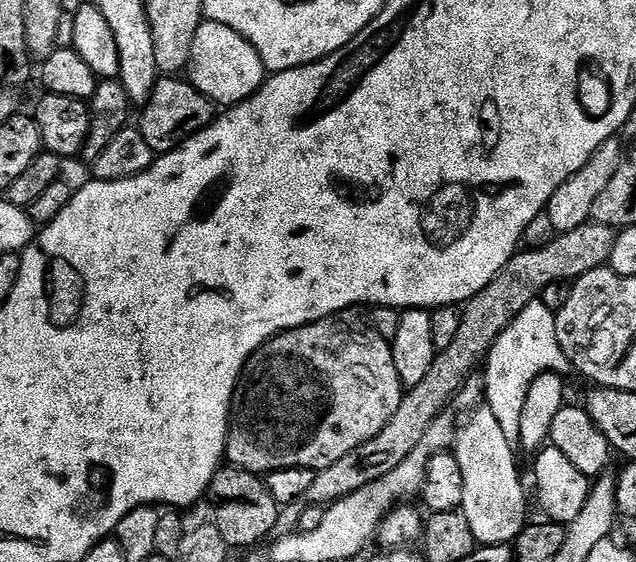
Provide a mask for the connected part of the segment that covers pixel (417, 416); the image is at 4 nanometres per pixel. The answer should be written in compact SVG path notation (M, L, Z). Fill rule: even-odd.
M590 220L586 225L577 227L577 231L555 235L545 246L536 249L527 247L516 252L509 263L505 263L505 267L501 267L501 271L493 275L491 282L462 306L461 328L457 330L453 343L438 350L433 359L433 367L429 367L425 379L421 379L417 387L406 390L401 407L397 407L393 419L385 423L381 435L369 439L369 443L361 443L361 447L356 447L354 451L349 451L349 455L337 459L333 467L318 470L309 491L305 491L303 501L307 505L326 507L349 496L353 491L361 491L361 487L389 475L389 471L394 471L399 464L405 463L413 447L421 443L425 431L429 431L429 423L433 423L433 419L440 417L454 402L459 388L486 362L495 340L513 323L513 319L525 307L529 307L529 303L542 298L549 283L574 283L581 275L604 268L613 255L616 236L616 230L612 226Z

